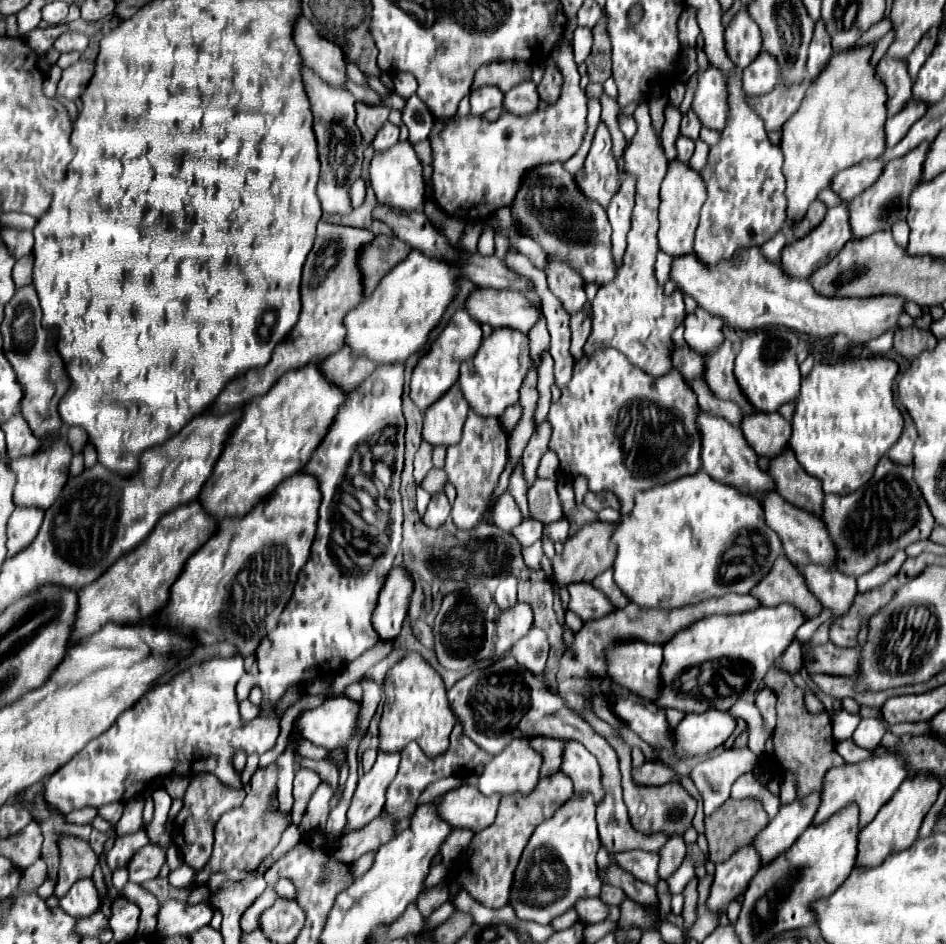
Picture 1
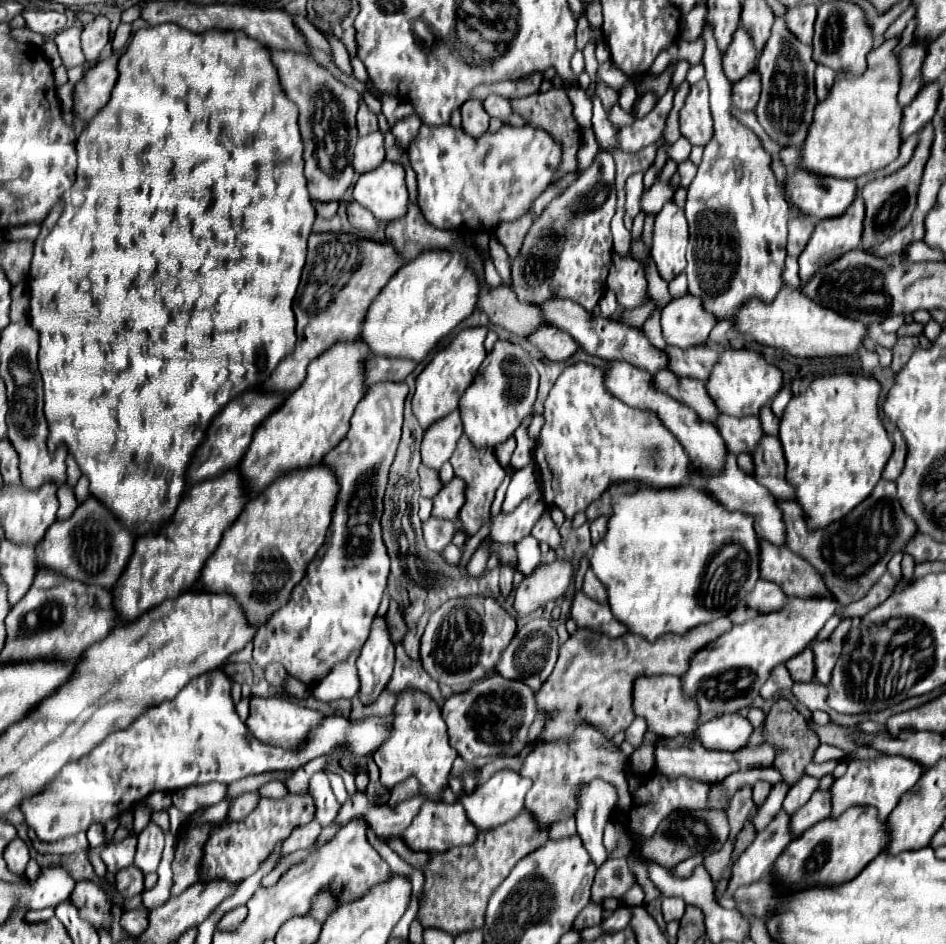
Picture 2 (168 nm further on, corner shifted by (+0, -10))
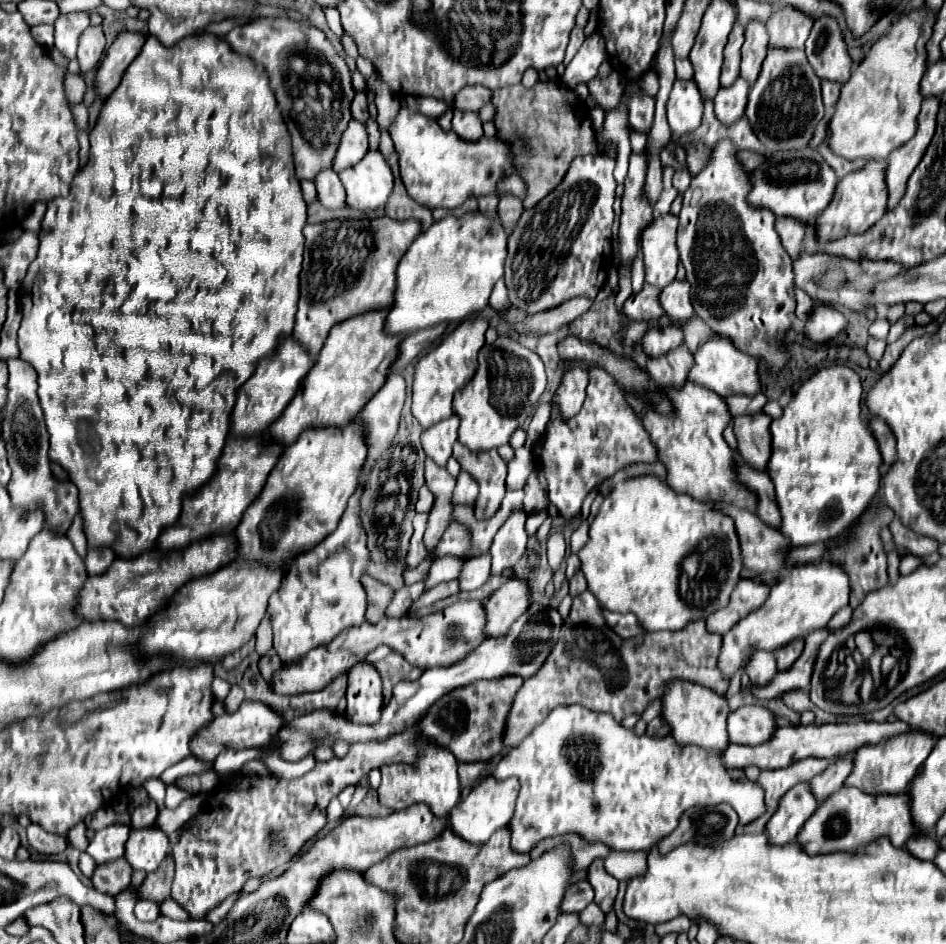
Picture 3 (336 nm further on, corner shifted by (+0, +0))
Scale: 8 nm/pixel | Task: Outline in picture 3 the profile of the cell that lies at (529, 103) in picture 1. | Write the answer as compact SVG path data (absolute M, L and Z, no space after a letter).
M466 86L456 94L456 98L452 102L452 108L454 110L476 112L486 102L490 102L490 90L488 88L484 88L484 86Z

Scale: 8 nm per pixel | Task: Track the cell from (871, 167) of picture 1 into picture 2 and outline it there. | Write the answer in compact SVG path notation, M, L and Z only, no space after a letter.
M806 170L788 172L786 196L806 214L816 218L830 218L846 212L854 202L858 186L854 180L840 180L830 176L816 176Z

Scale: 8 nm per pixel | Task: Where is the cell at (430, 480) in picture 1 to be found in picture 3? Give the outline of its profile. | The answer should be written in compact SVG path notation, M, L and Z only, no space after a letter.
M460 472L454 488L454 504L474 504L478 498L478 484L466 472Z

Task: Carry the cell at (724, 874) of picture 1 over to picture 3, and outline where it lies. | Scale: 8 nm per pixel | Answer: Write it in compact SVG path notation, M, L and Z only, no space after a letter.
M808 782L790 788L790 792L784 794L776 814L770 818L766 826L766 834L770 842L772 844L794 842L800 832L800 826L814 814L816 808L818 808L818 800L814 800Z

